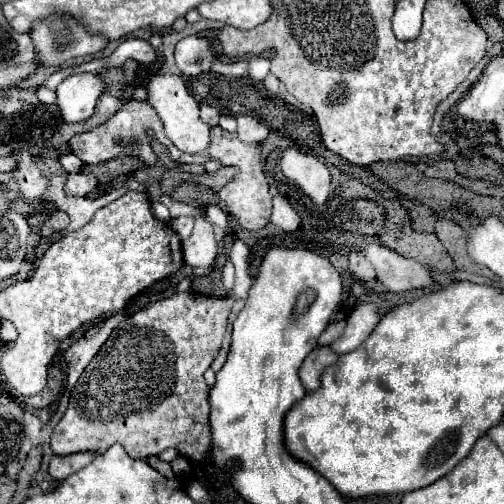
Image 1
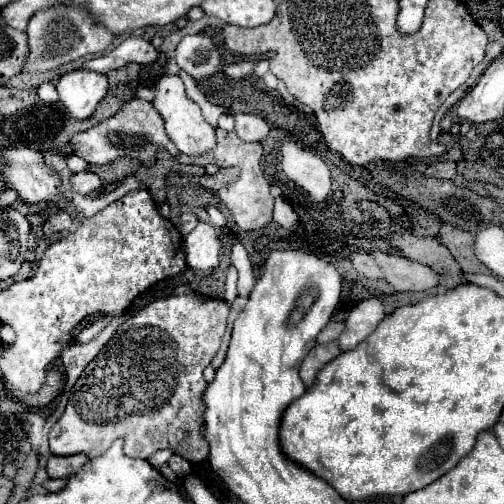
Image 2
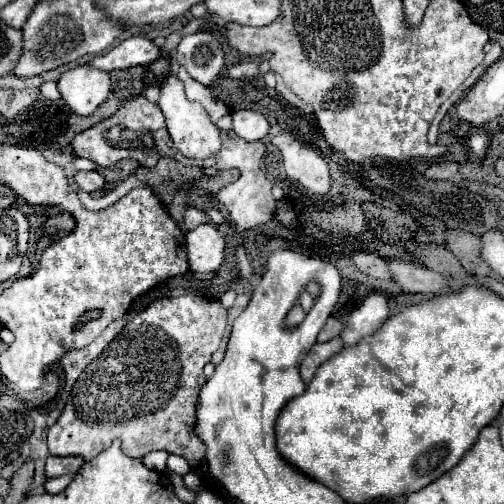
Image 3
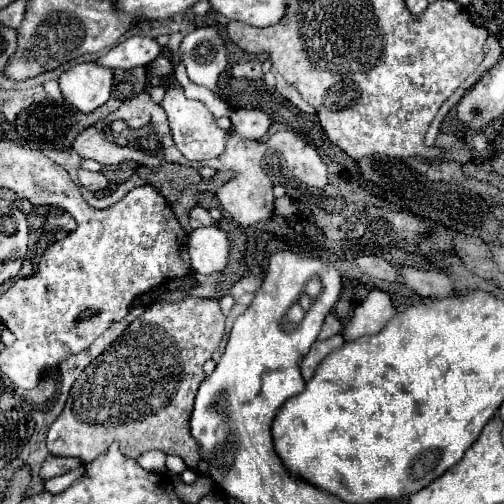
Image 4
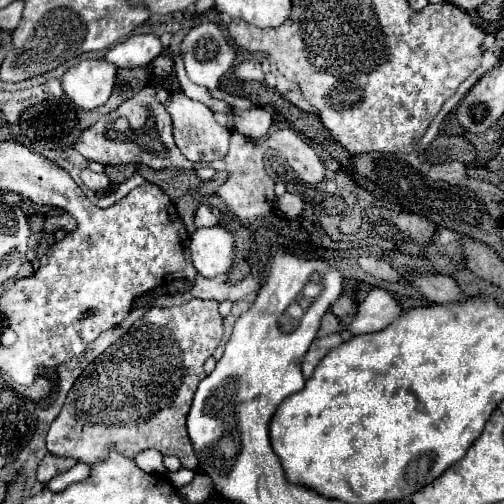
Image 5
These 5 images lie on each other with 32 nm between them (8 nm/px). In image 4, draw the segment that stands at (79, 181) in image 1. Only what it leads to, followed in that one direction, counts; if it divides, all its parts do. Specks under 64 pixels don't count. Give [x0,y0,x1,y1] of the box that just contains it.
[78,170,108,192]

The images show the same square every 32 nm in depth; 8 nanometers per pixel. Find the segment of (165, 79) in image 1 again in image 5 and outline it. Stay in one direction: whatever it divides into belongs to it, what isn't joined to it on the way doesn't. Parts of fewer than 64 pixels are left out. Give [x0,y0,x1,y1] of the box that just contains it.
[166,90,230,162]

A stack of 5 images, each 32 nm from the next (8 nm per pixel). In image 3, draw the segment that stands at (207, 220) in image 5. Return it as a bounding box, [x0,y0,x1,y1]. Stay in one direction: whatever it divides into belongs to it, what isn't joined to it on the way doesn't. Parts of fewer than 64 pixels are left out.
[184,208,206,232]

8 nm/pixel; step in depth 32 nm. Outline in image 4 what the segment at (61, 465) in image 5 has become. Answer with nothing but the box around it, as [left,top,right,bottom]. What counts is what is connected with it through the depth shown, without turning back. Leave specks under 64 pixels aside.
[40,456,82,480]

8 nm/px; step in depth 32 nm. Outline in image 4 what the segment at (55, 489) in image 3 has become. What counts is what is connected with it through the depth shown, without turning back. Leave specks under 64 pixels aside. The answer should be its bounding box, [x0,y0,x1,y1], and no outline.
[44,466,84,494]

